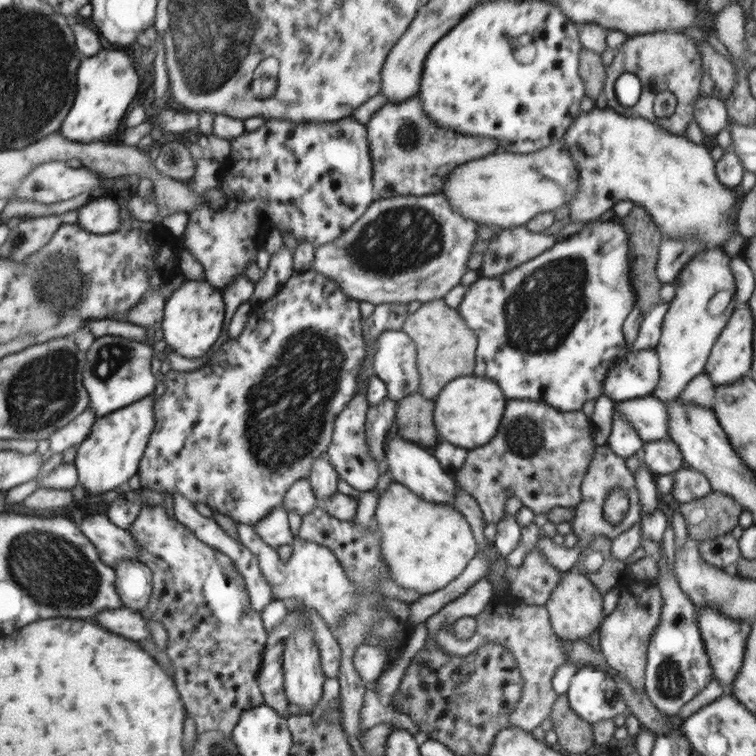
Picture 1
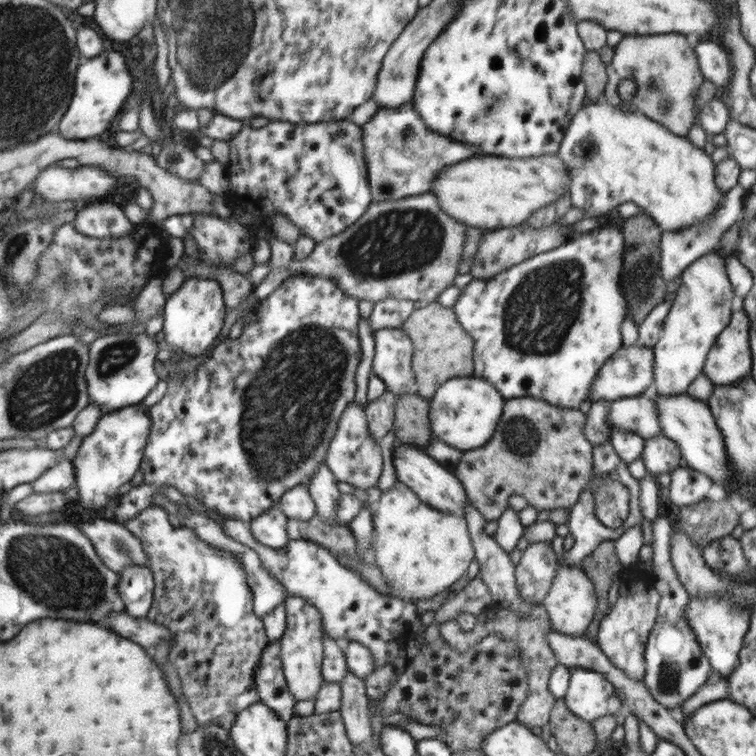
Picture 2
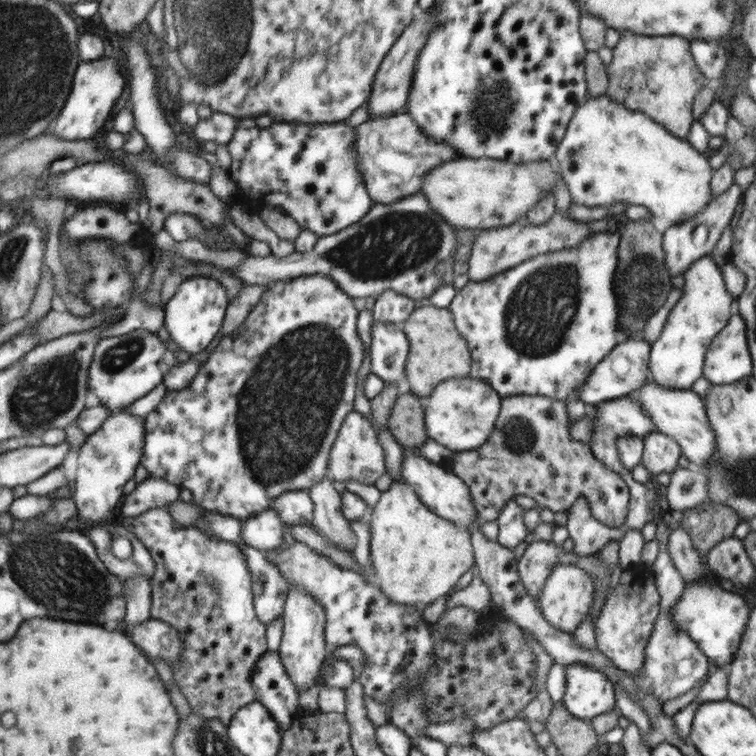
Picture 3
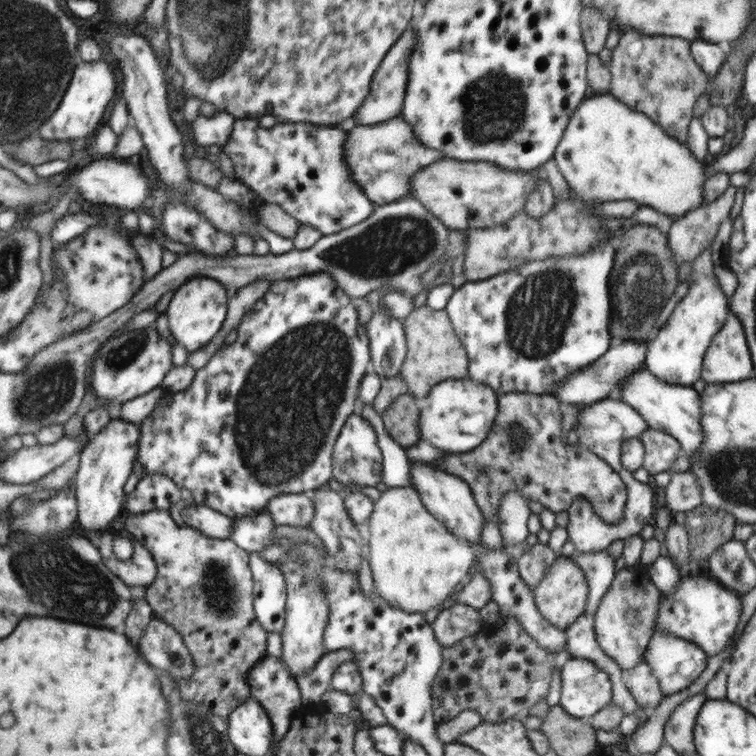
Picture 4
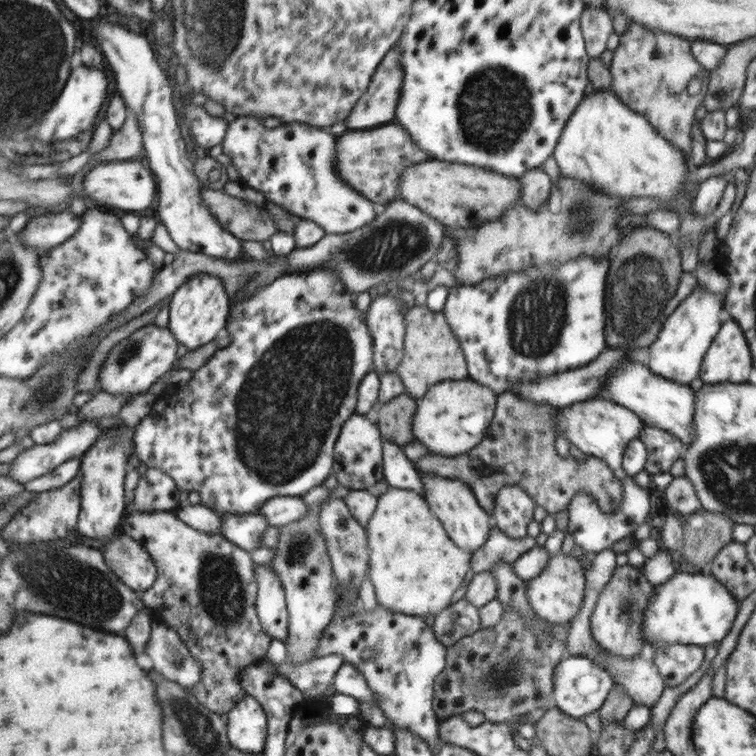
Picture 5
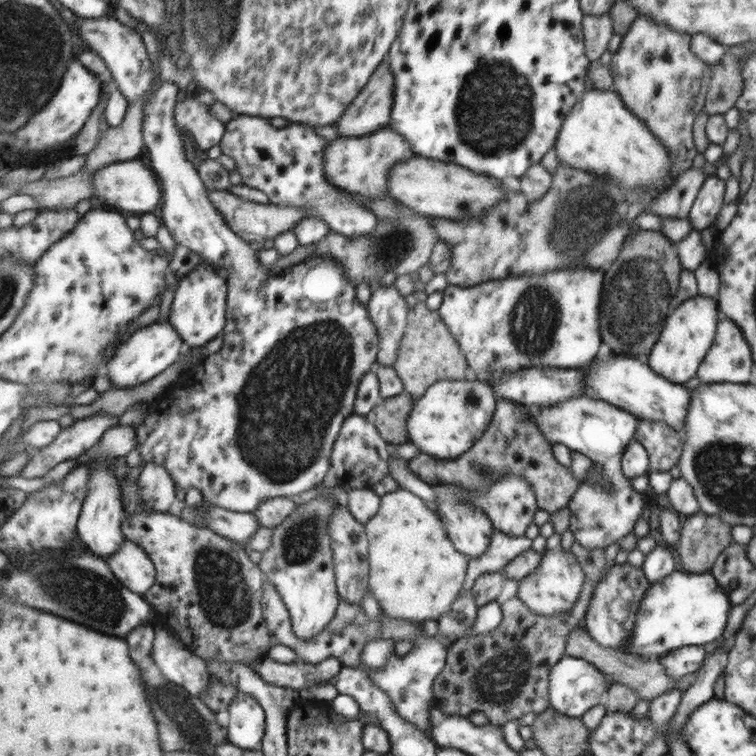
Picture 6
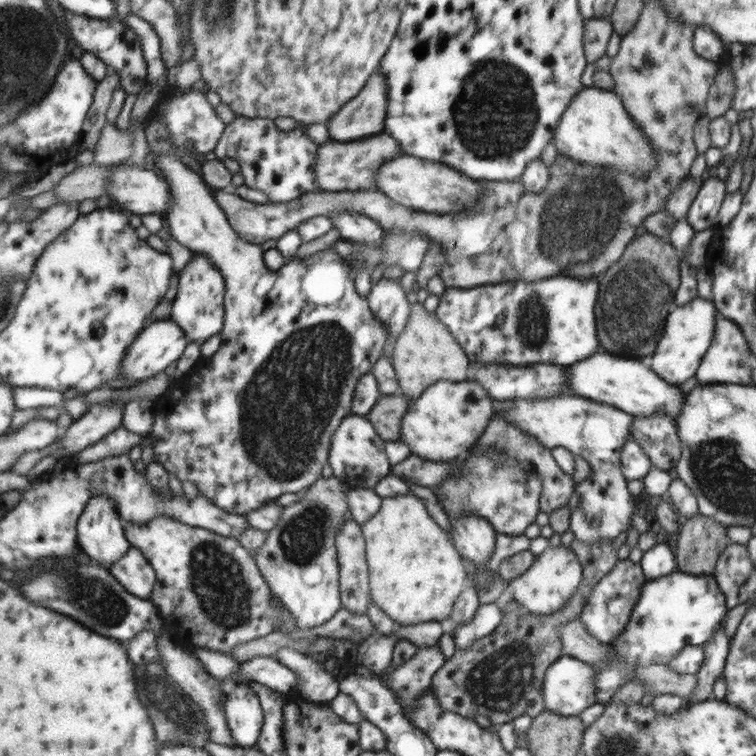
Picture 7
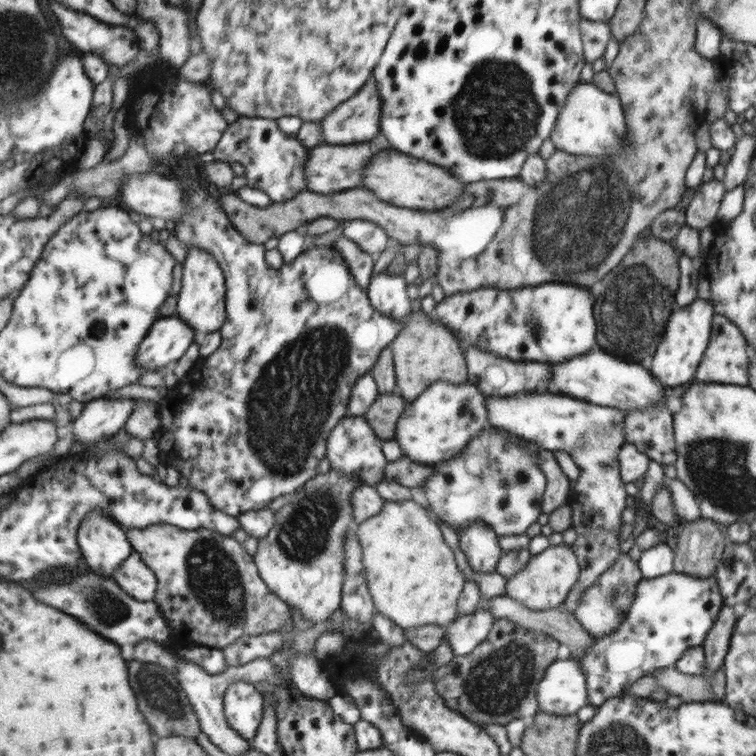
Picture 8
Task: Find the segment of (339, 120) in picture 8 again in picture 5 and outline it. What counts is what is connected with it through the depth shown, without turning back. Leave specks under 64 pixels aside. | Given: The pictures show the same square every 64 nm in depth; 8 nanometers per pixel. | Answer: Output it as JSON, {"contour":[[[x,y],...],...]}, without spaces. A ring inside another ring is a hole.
{"contour":[[[394,46],[381,59],[371,75],[369,88],[345,120],[346,130],[372,129],[395,118],[403,76],[399,55],[398,48]]]}

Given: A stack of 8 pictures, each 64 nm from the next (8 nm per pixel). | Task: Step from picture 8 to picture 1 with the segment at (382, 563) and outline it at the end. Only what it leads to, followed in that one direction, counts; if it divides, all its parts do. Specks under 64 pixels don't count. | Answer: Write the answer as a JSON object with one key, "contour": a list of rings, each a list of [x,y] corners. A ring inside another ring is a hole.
{"contour":[[[389,482],[383,494],[378,495],[374,520],[389,578],[397,586],[414,591],[419,596],[448,587],[463,574],[464,568],[477,553],[477,540],[468,520],[458,510],[453,510],[453,505],[426,501],[395,482]]]}

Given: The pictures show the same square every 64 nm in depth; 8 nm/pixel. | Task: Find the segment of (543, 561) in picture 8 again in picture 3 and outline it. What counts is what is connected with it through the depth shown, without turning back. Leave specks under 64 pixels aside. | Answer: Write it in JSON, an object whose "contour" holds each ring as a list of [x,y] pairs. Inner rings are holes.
{"contour":[[[556,563],[549,576],[545,579],[545,585],[536,598],[536,604],[543,618],[561,632],[573,632],[588,616],[594,598],[592,580],[584,569],[577,565]]]}

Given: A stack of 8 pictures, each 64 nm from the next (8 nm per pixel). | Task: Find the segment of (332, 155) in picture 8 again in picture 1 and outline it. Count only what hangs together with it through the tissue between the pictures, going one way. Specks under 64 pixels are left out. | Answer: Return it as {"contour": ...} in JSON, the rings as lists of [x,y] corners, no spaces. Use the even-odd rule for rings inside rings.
{"contour":[[[415,94],[401,102],[386,102],[364,124],[370,157],[374,164],[374,187],[378,198],[423,196],[439,193],[443,180],[461,164],[497,153],[500,142],[484,136],[465,136],[449,127],[436,125],[423,110]]]}

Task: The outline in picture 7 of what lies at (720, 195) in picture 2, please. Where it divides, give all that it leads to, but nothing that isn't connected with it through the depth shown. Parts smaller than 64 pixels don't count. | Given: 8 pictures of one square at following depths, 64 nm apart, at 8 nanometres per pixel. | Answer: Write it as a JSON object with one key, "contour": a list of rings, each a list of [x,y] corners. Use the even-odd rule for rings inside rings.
{"contour":[[[593,86],[585,87],[585,92],[573,100],[573,108],[565,112],[565,120],[561,120],[561,128],[557,128],[557,140],[551,142],[557,155],[582,162],[585,166],[600,164],[634,176],[648,174],[660,160],[657,148],[654,153],[653,144],[625,112],[620,96],[612,90],[605,91]]]}

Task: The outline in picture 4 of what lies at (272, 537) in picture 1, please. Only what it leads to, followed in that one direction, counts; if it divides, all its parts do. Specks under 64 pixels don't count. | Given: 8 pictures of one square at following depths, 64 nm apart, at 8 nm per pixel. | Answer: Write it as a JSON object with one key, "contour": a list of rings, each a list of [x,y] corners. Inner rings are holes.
{"contour":[[[261,512],[257,515],[233,518],[231,523],[232,531],[228,539],[248,553],[258,553],[263,548],[271,546],[271,532],[276,524],[269,514]]]}

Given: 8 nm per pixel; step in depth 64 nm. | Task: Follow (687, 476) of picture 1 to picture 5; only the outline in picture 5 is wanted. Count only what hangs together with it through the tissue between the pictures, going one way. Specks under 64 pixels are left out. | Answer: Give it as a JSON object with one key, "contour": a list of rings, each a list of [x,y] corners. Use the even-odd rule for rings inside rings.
{"contour":[[[673,477],[664,491],[665,502],[674,513],[687,516],[700,508],[693,485],[685,477]]]}

